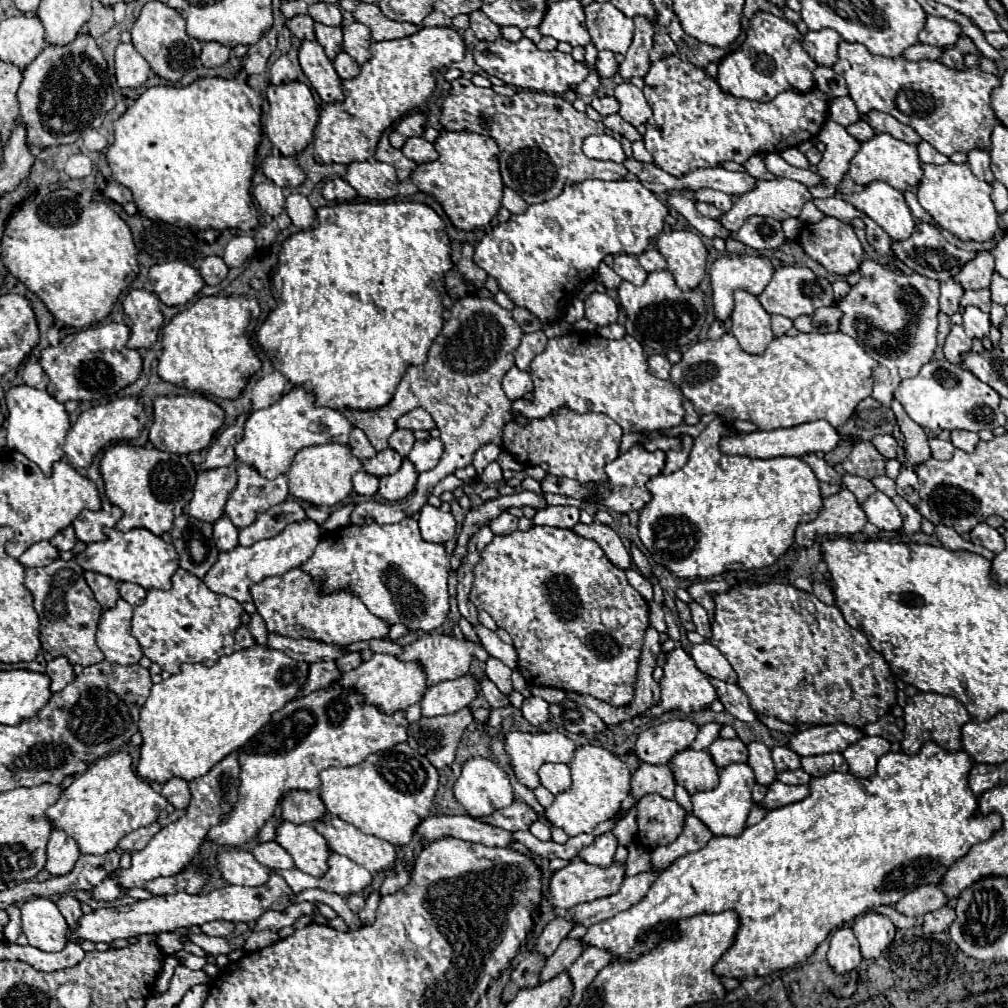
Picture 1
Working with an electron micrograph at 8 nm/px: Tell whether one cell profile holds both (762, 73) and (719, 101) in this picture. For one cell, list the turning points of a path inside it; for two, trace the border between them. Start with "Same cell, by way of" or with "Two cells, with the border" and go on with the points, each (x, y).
Two cells, with the border (715, 78), (724, 92), (736, 98), (747, 98), (756, 102), (770, 102), (780, 92), (793, 90), (804, 93), (809, 92), (815, 87)

